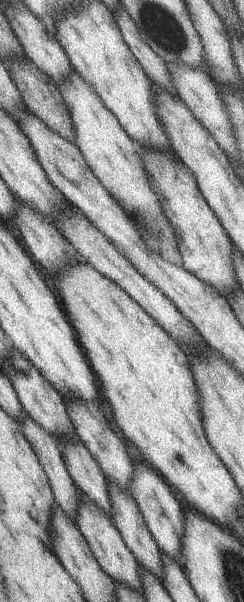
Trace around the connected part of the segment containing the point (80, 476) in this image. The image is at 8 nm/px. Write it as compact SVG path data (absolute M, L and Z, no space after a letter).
M77 436L62 438L59 445L72 481L91 502L111 517L107 479L90 450Z

